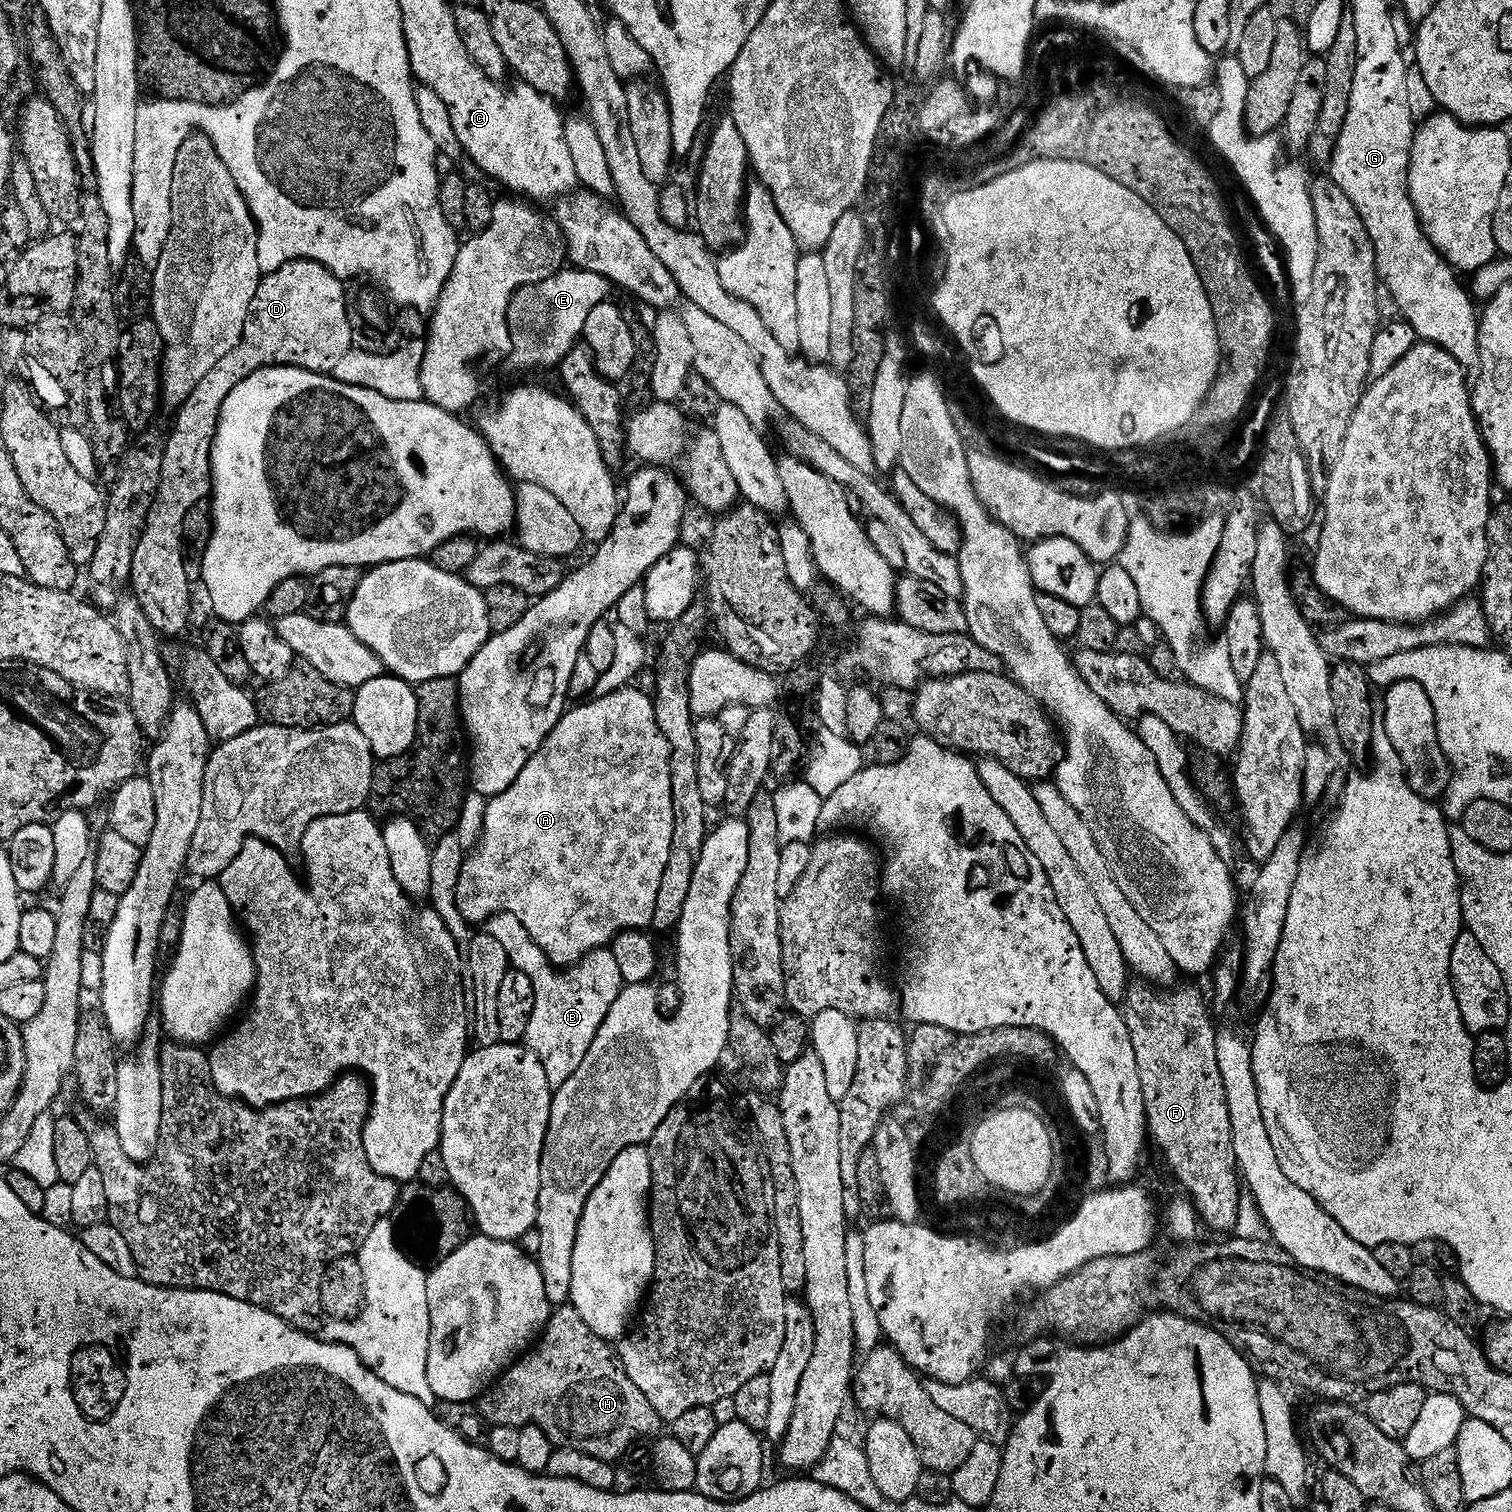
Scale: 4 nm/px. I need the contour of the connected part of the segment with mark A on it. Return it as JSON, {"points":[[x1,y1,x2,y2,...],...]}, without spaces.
{"points":[[636,686,621,688,609,696,589,699,581,708,565,711,554,730,542,742,542,746,526,762,526,770,518,774,514,786,502,794,491,797,484,809,484,831,478,847,462,866,462,878,458,878,458,910,469,926,487,925,491,916,499,912,514,914,522,926,534,938,534,942,548,959,557,966,577,964,584,956,608,948,618,933,628,928,648,930,652,927,654,906,658,903,658,886,662,886,662,874,666,874,666,862,670,862,670,842,674,842,674,798,670,790,670,746,658,730,656,706,651,695,639,692]]}

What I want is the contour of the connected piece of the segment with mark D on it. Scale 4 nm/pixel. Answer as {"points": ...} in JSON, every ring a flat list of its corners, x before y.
{"points":[[291,260,277,272,269,272,263,277,258,286,258,294,254,294,254,302,250,306,250,314,246,322,246,330,242,334,242,342,198,382,194,394,179,409,176,425,173,426,173,436,167,437,162,458,162,474,160,475,160,489,156,495,144,532,136,547,132,559,131,591,137,602,146,610,146,618,155,626,161,637,180,636,188,628,188,619,192,616,192,588,193,581,186,578,184,565,184,535,182,526,186,514,190,514,190,506,194,502,209,499,212,491,212,442,216,439,220,411,230,398,234,386,259,368,302,368,311,372,335,373,338,362,346,358,348,352,353,351,352,317,350,315,350,296,344,293,345,281,336,276,326,266,313,260]]}

